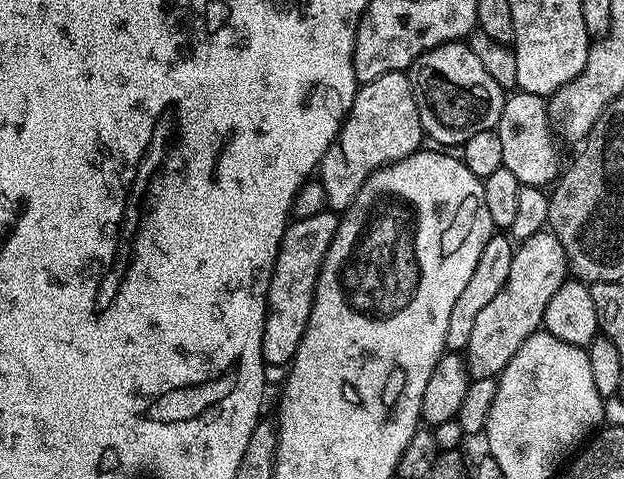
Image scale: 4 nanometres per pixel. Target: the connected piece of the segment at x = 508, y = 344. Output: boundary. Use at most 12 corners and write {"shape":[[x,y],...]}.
{"shape":[[550,230],[516,247],[467,343],[471,380],[500,375],[568,279]]}

